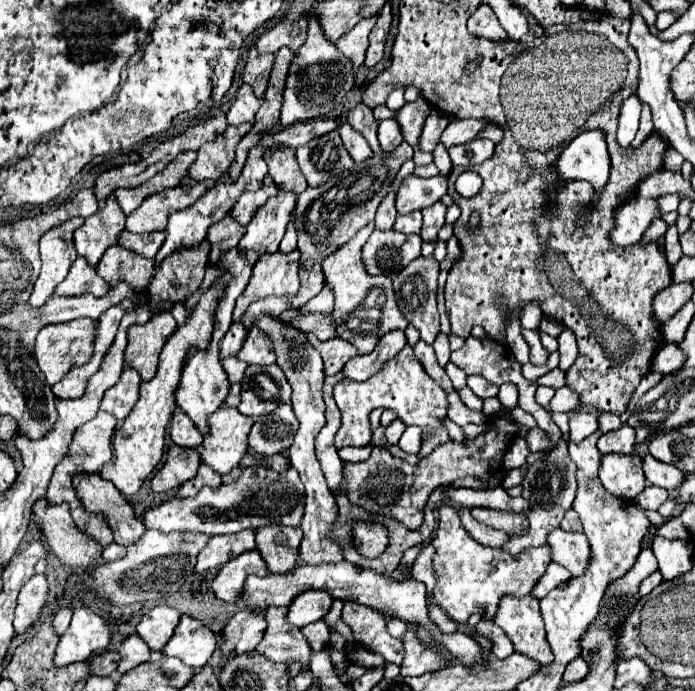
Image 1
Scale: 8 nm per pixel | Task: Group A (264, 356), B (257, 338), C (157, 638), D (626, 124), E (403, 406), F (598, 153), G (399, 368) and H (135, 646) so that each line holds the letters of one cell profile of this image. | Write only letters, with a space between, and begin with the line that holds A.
A B
C
D
E G
F
H

